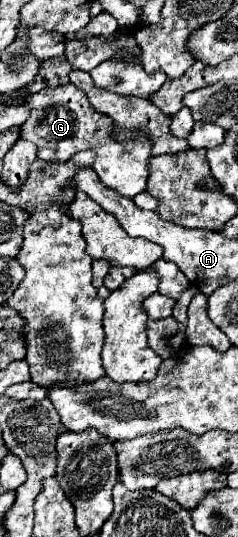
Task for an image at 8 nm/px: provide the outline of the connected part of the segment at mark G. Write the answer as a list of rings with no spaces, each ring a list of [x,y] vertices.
[[[72,83],[56,87],[56,89],[44,89],[26,99],[30,105],[30,117],[20,127],[22,139],[26,137],[38,147],[38,157],[42,161],[50,163],[62,163],[70,159],[78,151],[94,151],[96,159],[92,163],[92,169],[98,173],[102,183],[106,187],[118,191],[120,195],[132,199],[134,195],[142,193],[146,189],[148,179],[148,157],[150,157],[150,139],[142,135],[142,131],[134,131],[132,139],[118,141],[114,135],[114,121],[102,113],[98,113],[88,97],[74,89]]]

